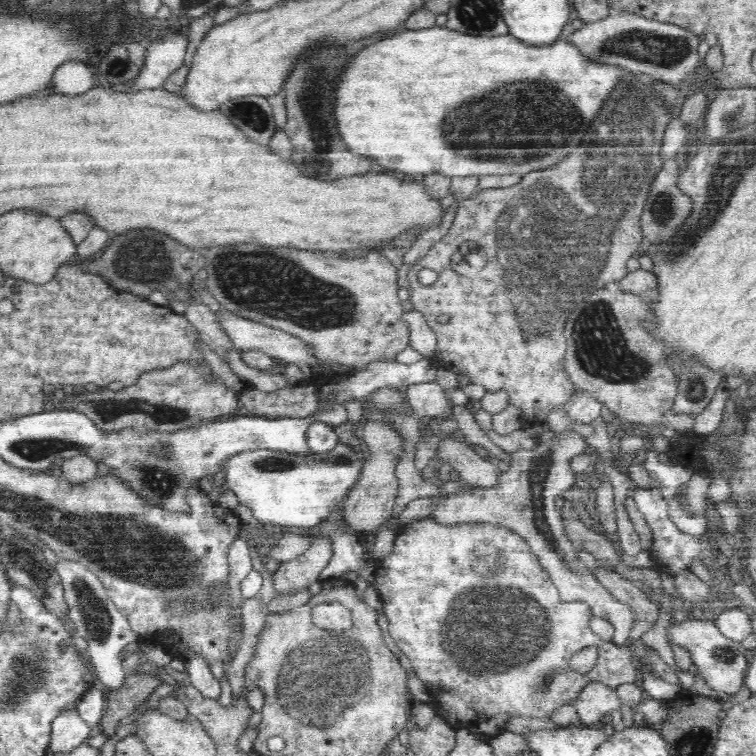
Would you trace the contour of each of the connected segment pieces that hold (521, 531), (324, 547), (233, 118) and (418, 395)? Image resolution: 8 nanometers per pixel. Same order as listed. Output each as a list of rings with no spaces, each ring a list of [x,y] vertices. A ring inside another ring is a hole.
[[[566,429],[562,432],[553,432],[554,440],[551,443],[537,444],[533,449],[516,449],[512,454],[511,465],[504,468],[499,477],[499,484],[492,489],[476,488],[473,493],[454,493],[448,495],[444,500],[436,504],[430,516],[440,525],[454,525],[464,522],[487,523],[512,530],[515,534],[522,536],[531,548],[531,551],[539,558],[540,564],[545,572],[549,573],[551,581],[559,590],[559,596],[566,603],[584,602],[590,607],[592,615],[607,619],[614,625],[615,633],[613,642],[621,646],[629,643],[628,633],[631,631],[634,622],[636,622],[635,612],[630,606],[619,602],[610,591],[597,579],[594,573],[578,559],[573,543],[566,536],[564,531],[564,521],[562,521],[561,512],[556,510],[556,498],[562,492],[568,492],[578,480],[577,476],[570,468],[570,461],[574,456],[589,451],[589,446],[582,435],[574,432],[572,429]]]
[[[316,535],[310,548],[300,556],[281,563],[272,573],[273,586],[277,596],[296,593],[307,589],[320,580],[320,574],[328,567],[333,556],[331,538]]]
[[[241,96],[217,108],[252,142],[266,146],[276,132],[272,106],[265,96]]]
[[[420,382],[408,385],[403,389],[404,399],[416,418],[449,417],[452,405],[444,390],[435,382]]]

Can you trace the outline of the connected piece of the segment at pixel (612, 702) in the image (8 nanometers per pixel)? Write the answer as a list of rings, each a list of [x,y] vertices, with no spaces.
[[[590,682],[590,685],[586,685],[579,692],[573,705],[578,710],[582,724],[586,724],[587,727],[598,727],[604,716],[620,708],[620,697],[615,689],[600,682]]]

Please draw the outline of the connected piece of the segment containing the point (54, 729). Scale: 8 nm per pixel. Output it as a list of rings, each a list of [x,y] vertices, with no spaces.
[[[76,709],[59,712],[51,724],[50,749],[54,754],[68,754],[84,744],[96,731],[79,717]]]

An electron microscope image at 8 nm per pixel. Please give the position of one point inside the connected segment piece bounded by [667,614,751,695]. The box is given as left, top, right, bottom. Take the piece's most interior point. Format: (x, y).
(723, 663)

